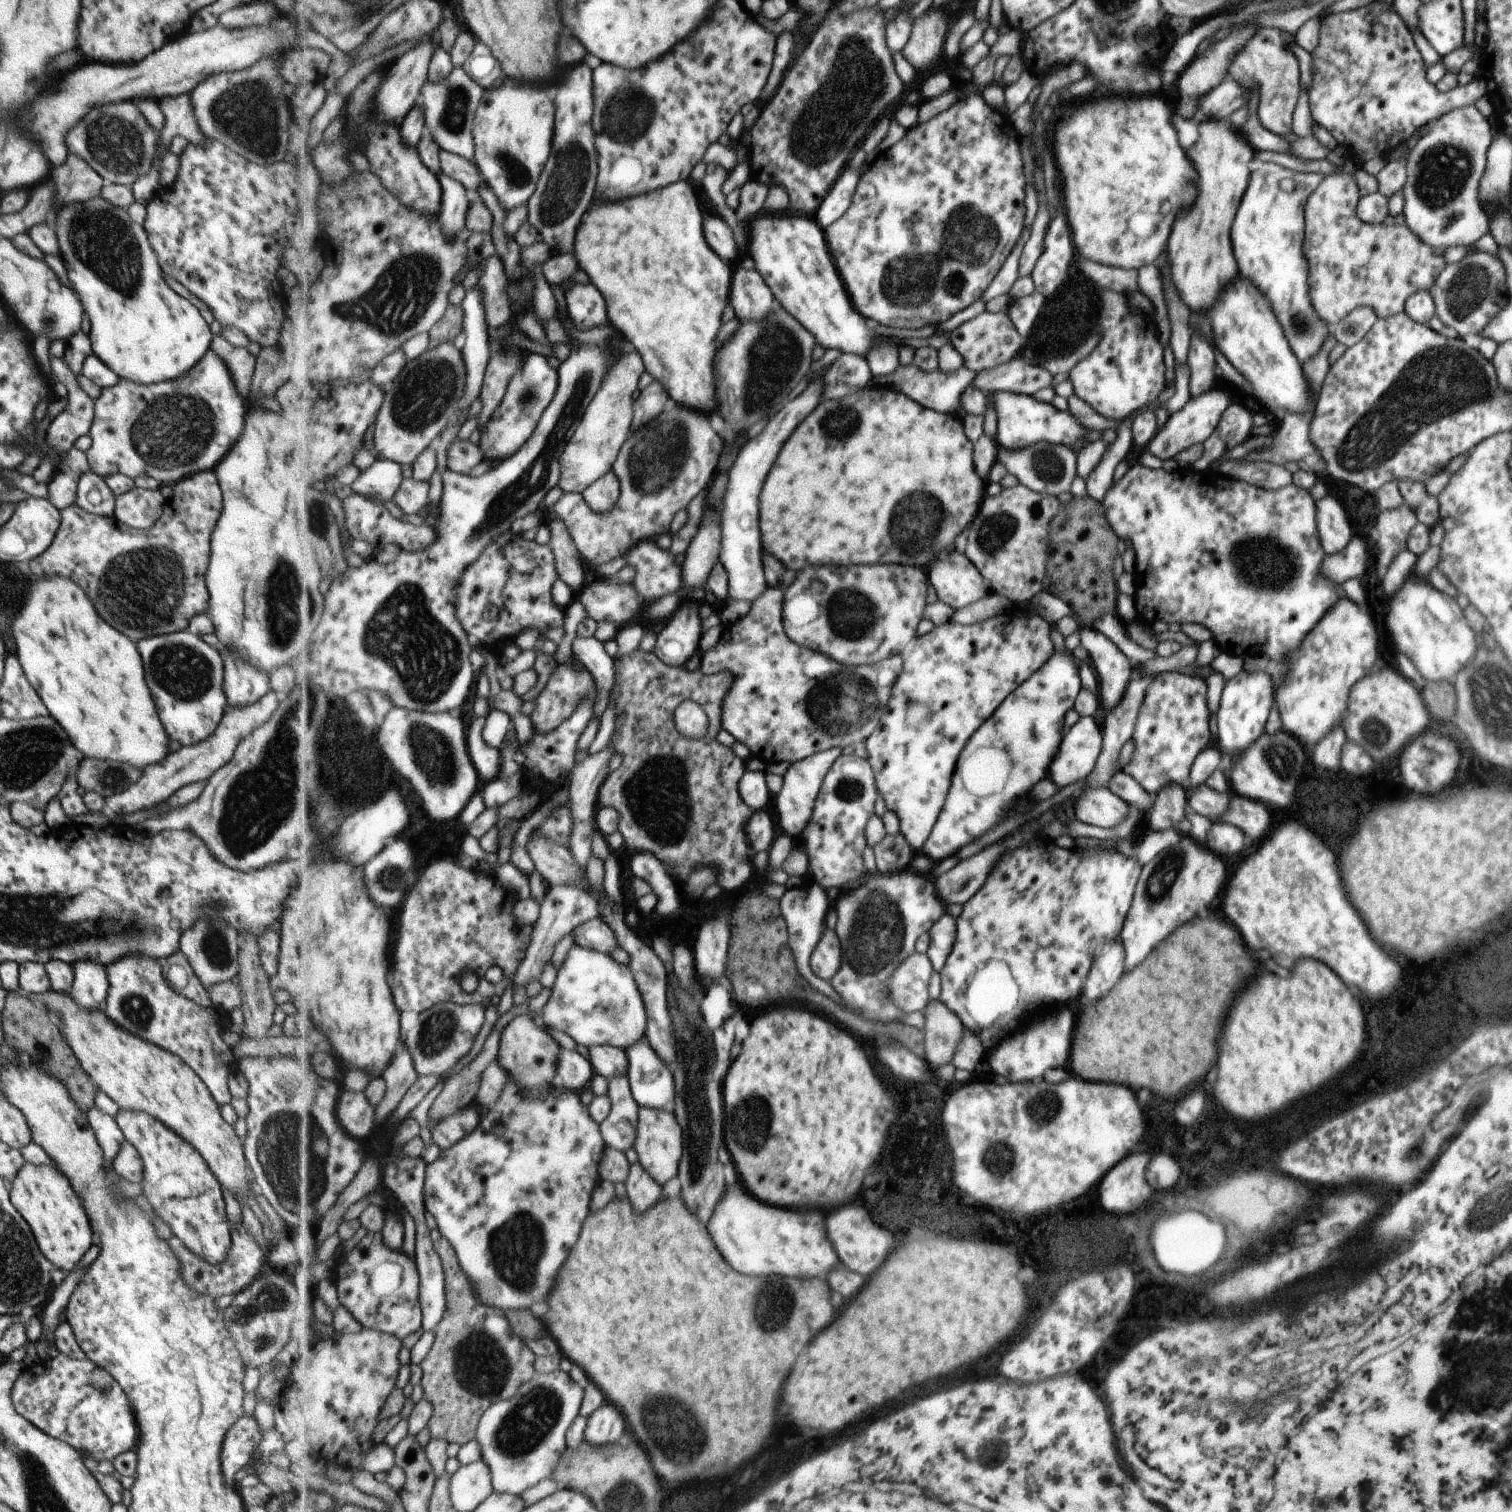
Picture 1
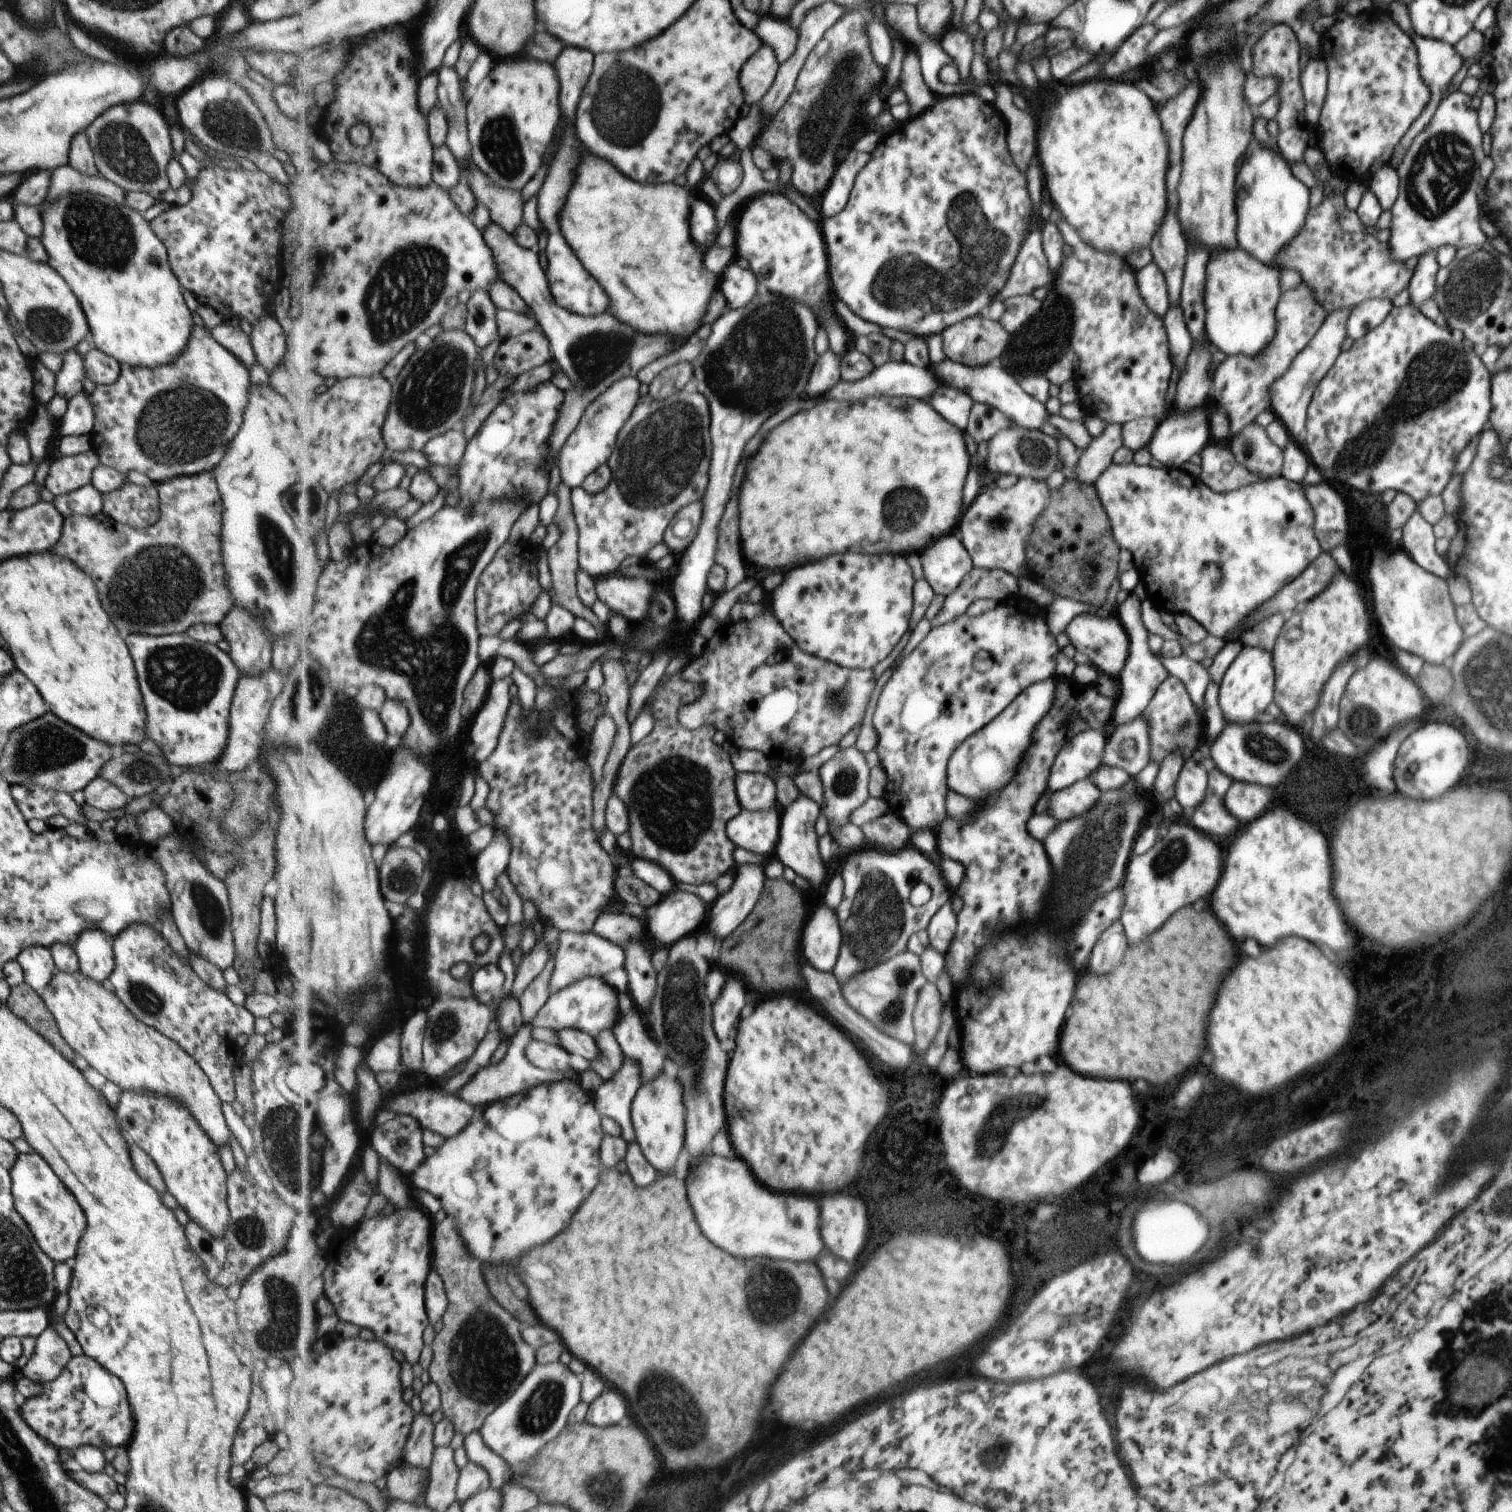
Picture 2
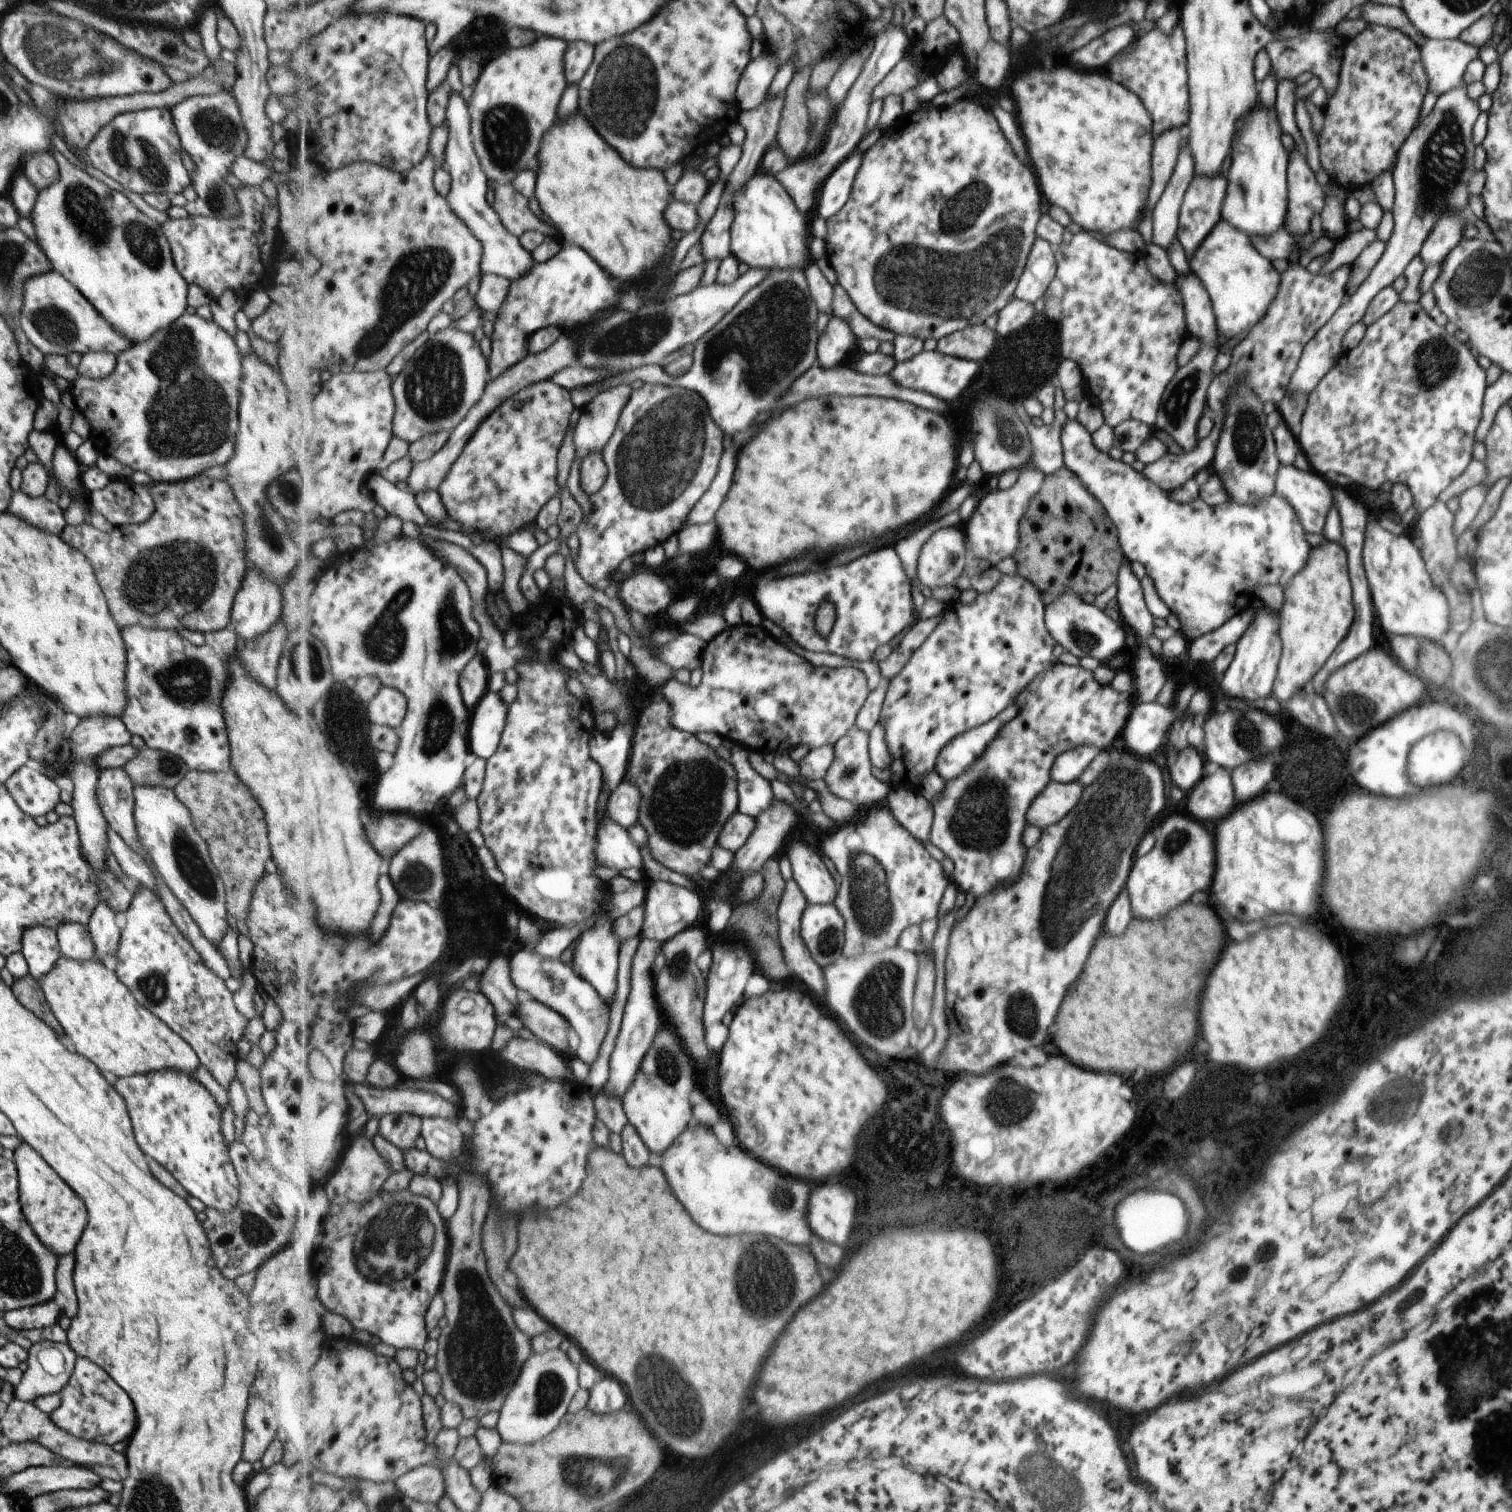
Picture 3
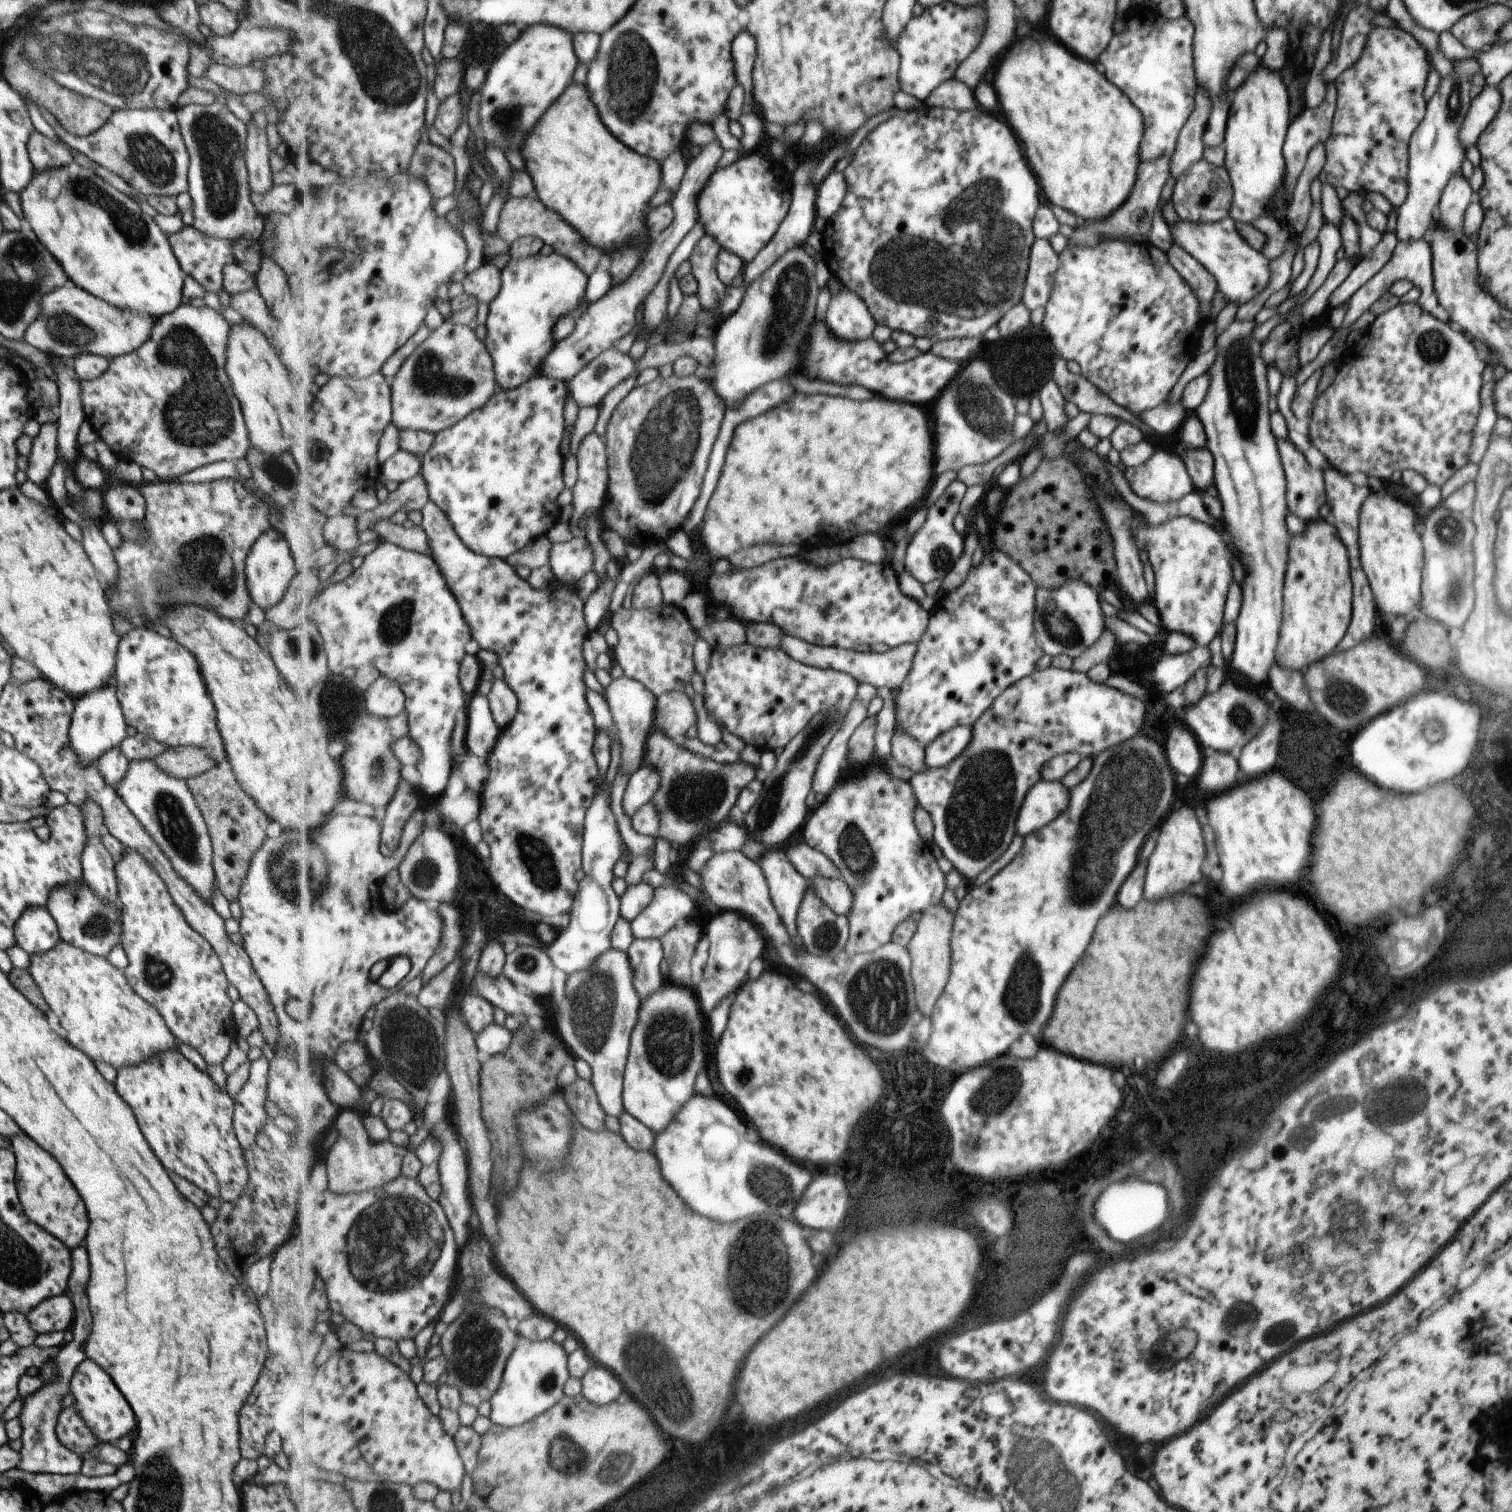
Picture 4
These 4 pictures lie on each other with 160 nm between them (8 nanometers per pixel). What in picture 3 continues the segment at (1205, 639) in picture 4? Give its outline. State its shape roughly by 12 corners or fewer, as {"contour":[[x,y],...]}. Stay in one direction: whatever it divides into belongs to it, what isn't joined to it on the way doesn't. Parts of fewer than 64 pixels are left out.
{"contour":[[1076,421],[1062,461],[1187,640],[1310,554],[1285,497],[1177,504]]}

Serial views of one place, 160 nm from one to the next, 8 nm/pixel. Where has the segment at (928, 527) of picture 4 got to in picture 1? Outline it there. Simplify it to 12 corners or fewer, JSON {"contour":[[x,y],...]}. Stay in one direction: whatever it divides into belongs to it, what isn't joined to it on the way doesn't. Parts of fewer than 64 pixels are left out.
{"contour":[[957,550],[928,569],[939,600],[954,610],[990,593]]}

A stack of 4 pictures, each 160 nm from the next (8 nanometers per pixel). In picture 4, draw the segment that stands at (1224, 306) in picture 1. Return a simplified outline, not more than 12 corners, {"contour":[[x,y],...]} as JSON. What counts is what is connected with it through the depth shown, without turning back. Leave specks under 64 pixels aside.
{"contour":[[1227,216],[1178,218],[1172,242],[1243,305],[1265,288],[1269,261]]}

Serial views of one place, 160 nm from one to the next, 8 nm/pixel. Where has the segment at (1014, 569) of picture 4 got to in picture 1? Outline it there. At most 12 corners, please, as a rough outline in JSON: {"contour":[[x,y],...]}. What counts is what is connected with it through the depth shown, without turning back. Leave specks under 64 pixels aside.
{"contour":[[1007,611],[917,638],[866,740],[917,853],[963,745],[1055,650]]}

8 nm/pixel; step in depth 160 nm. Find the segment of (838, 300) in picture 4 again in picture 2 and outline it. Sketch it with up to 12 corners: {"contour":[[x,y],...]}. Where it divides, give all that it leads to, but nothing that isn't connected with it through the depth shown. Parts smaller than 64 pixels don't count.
{"contour":[[819,358],[805,393],[819,398],[841,380],[841,358]]}

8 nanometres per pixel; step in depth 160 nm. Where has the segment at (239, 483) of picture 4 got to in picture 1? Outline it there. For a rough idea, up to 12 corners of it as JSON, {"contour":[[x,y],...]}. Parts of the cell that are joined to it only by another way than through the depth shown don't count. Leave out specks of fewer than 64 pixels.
{"contour":[[214,471],[134,529],[69,505],[35,576],[139,638],[207,612]]}

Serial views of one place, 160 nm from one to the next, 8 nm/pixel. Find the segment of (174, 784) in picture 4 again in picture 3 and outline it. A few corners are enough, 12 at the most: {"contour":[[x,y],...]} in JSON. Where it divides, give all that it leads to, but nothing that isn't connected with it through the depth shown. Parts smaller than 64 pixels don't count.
{"contour":[[133,785],[140,847],[202,935],[228,926],[224,886],[190,810]]}

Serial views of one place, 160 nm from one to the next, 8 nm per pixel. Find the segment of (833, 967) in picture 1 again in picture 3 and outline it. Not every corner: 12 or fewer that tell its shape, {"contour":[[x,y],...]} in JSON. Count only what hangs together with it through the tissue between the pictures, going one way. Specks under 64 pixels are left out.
{"contour":[[809,903],[801,934],[819,966],[843,954],[845,918]]}

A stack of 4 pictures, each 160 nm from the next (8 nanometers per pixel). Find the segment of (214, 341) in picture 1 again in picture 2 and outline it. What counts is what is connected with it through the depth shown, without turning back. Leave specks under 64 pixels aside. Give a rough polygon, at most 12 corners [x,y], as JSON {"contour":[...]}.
{"contour":[[228,321],[210,335],[248,370],[254,354],[248,336]]}

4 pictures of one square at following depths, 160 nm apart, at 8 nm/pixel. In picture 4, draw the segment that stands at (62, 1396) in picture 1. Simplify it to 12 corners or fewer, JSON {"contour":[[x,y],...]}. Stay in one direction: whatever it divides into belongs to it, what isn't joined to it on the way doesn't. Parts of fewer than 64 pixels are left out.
{"contour":[[91,1359],[75,1367],[72,1407],[98,1442],[133,1428],[124,1394]]}

